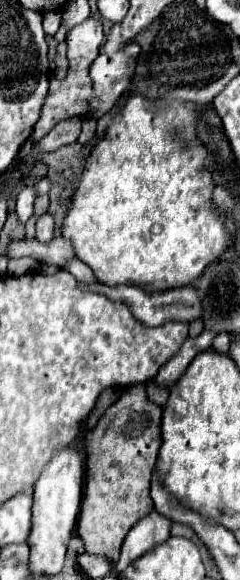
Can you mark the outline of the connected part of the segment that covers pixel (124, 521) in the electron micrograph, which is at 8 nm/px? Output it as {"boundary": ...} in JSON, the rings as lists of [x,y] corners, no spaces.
{"boundary":[[[136,385],[108,407],[92,429],[86,441],[86,487],[78,521],[88,555],[104,555],[116,563],[128,531],[154,511],[150,477],[160,451],[160,417],[162,407],[148,399],[144,385]]]}

